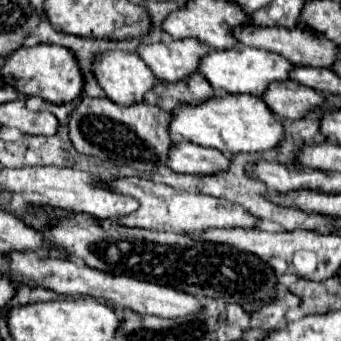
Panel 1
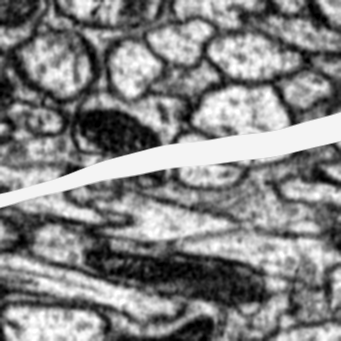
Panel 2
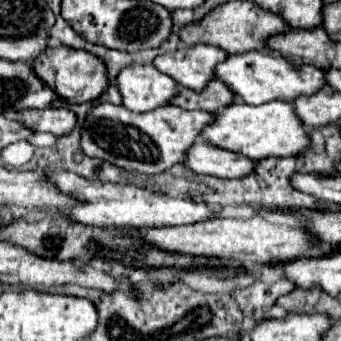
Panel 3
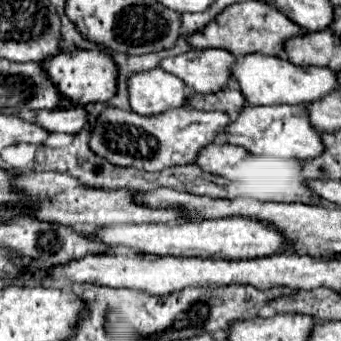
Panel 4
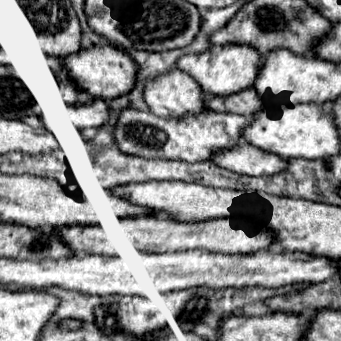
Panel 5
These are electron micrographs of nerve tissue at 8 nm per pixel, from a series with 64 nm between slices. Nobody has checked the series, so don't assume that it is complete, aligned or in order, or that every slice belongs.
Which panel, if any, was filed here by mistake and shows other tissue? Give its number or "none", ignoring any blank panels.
none

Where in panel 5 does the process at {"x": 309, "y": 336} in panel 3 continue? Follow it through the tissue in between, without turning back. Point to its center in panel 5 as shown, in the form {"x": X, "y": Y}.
{"x": 270, "y": 333}

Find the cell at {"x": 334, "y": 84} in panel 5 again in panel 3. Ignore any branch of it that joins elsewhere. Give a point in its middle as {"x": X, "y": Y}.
{"x": 258, "y": 77}

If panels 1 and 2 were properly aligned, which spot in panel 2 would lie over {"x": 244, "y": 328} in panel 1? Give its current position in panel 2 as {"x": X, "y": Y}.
{"x": 245, "y": 337}

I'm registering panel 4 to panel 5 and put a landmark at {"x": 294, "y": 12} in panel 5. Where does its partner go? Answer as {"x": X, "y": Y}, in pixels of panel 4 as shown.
{"x": 276, "y": 20}

